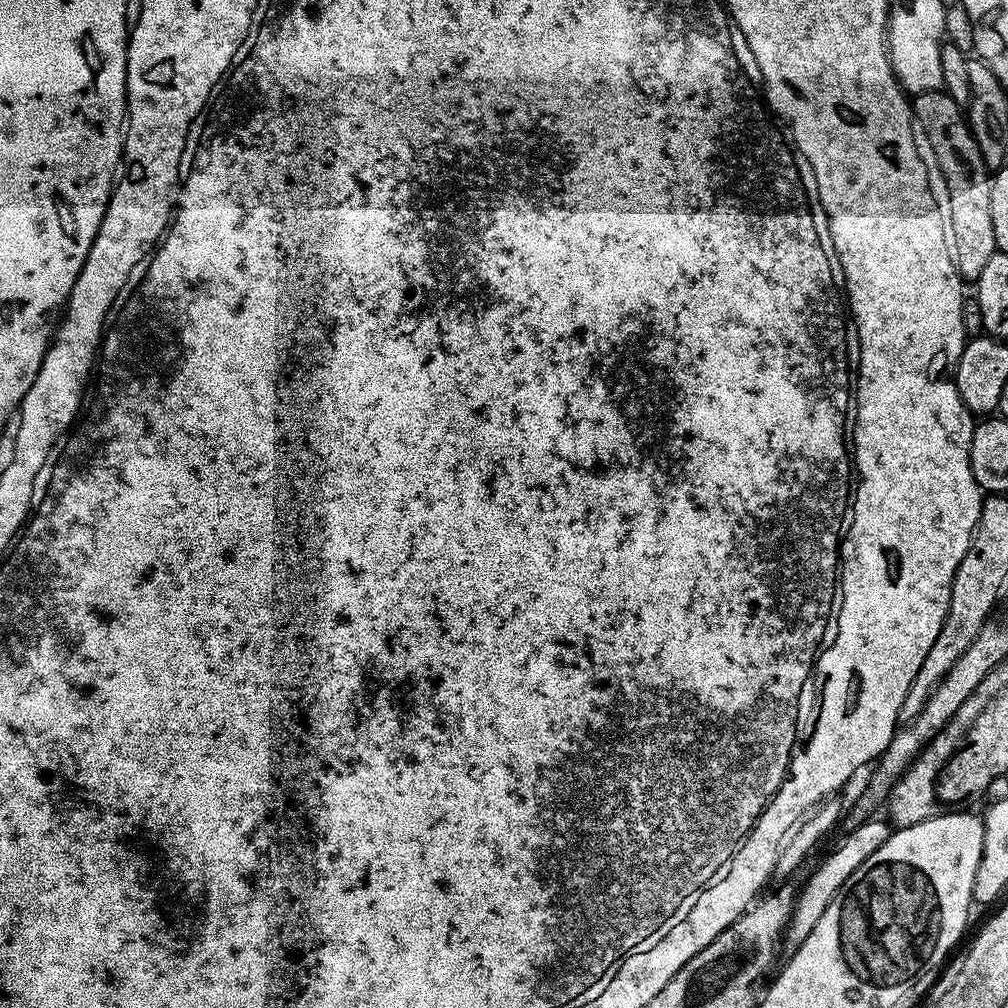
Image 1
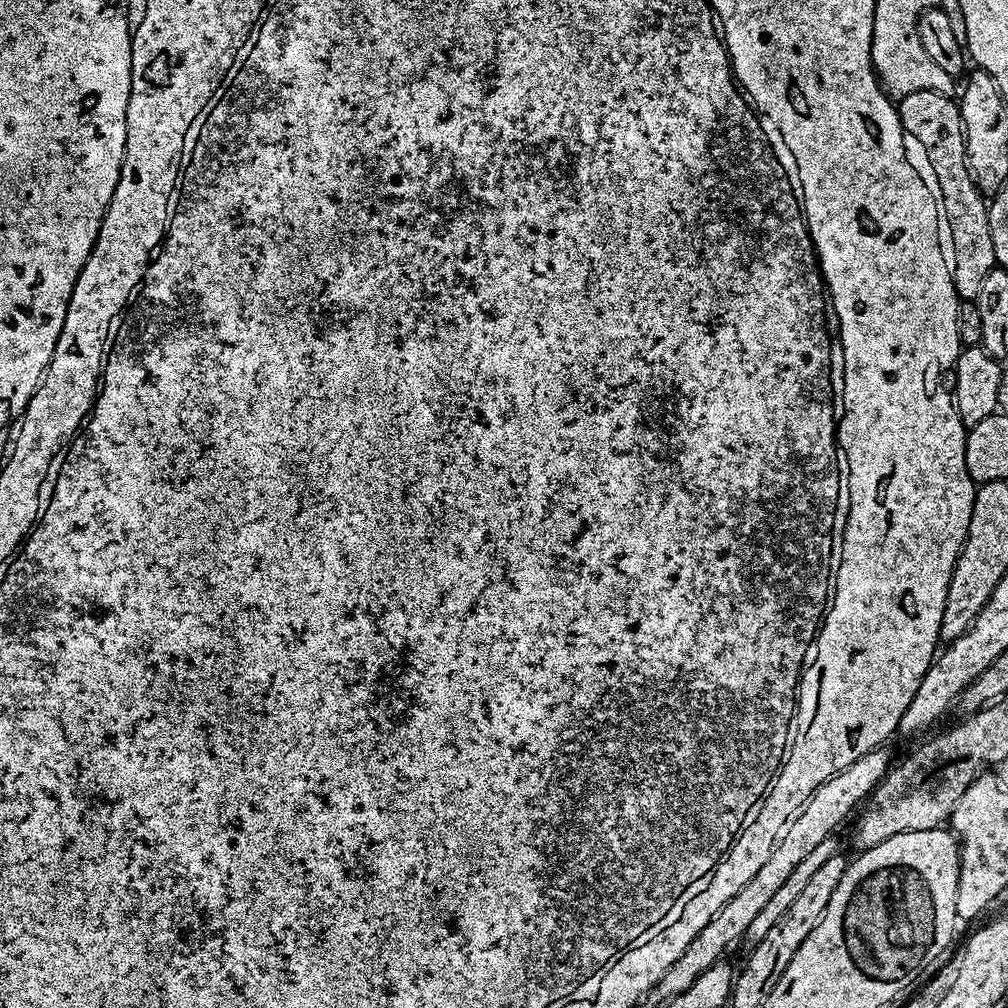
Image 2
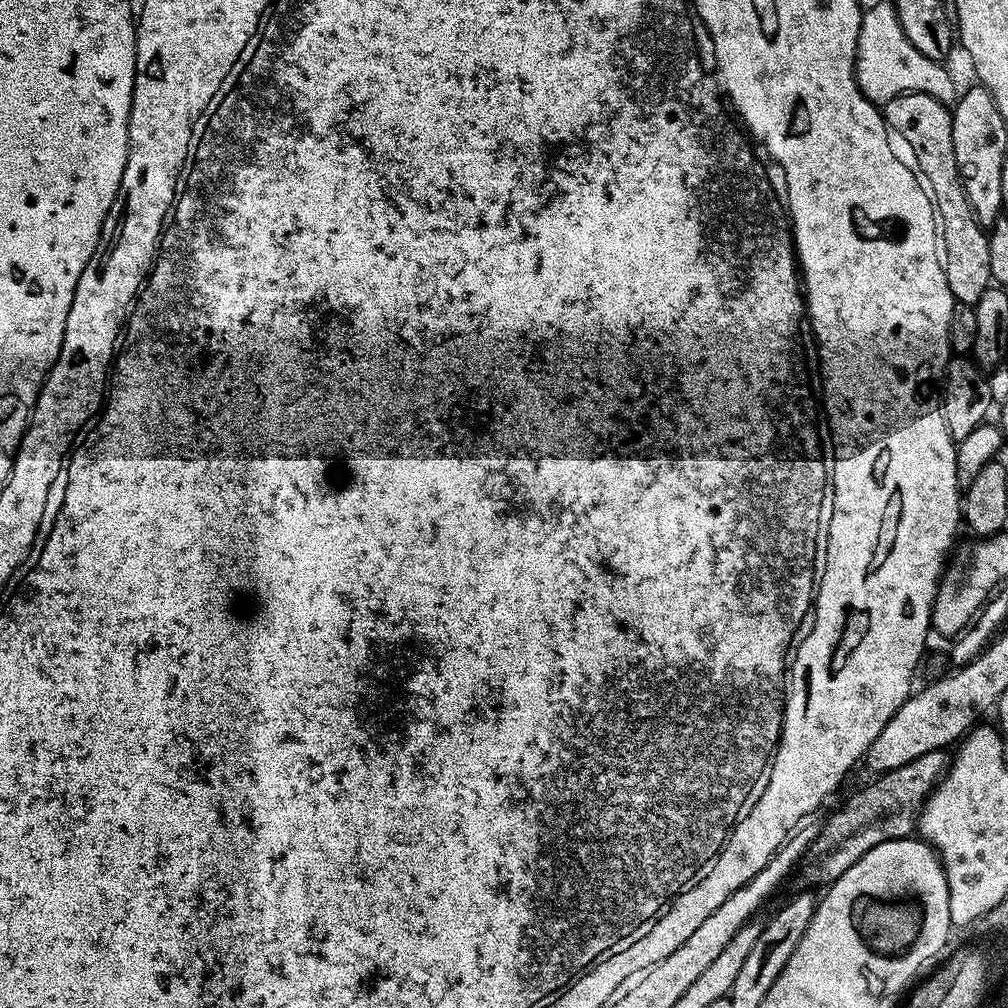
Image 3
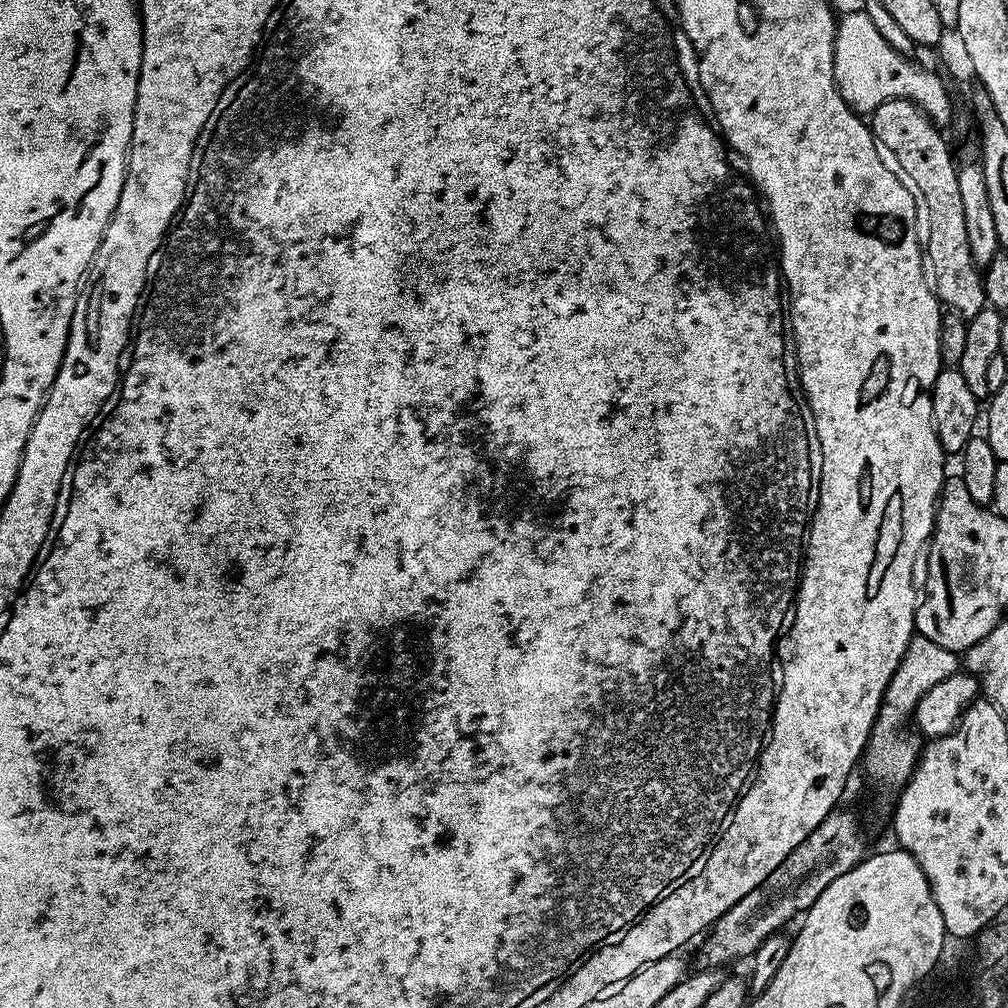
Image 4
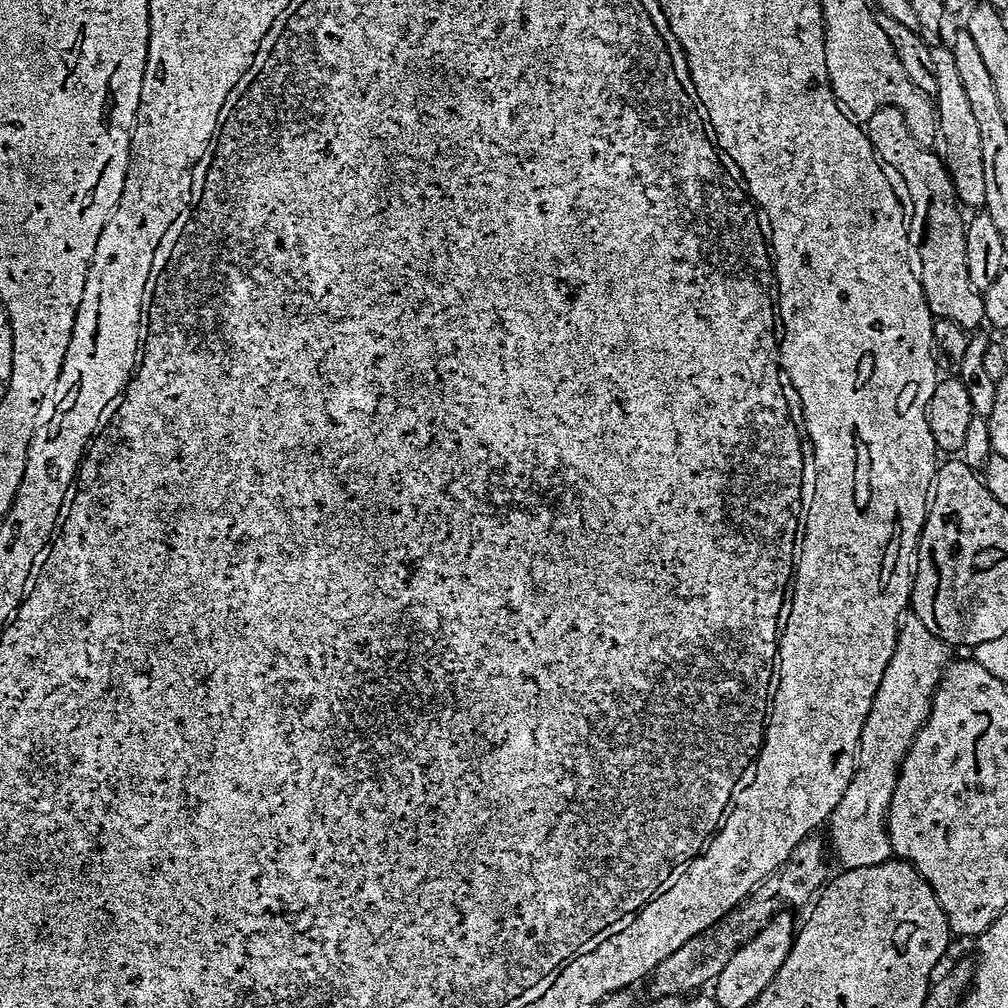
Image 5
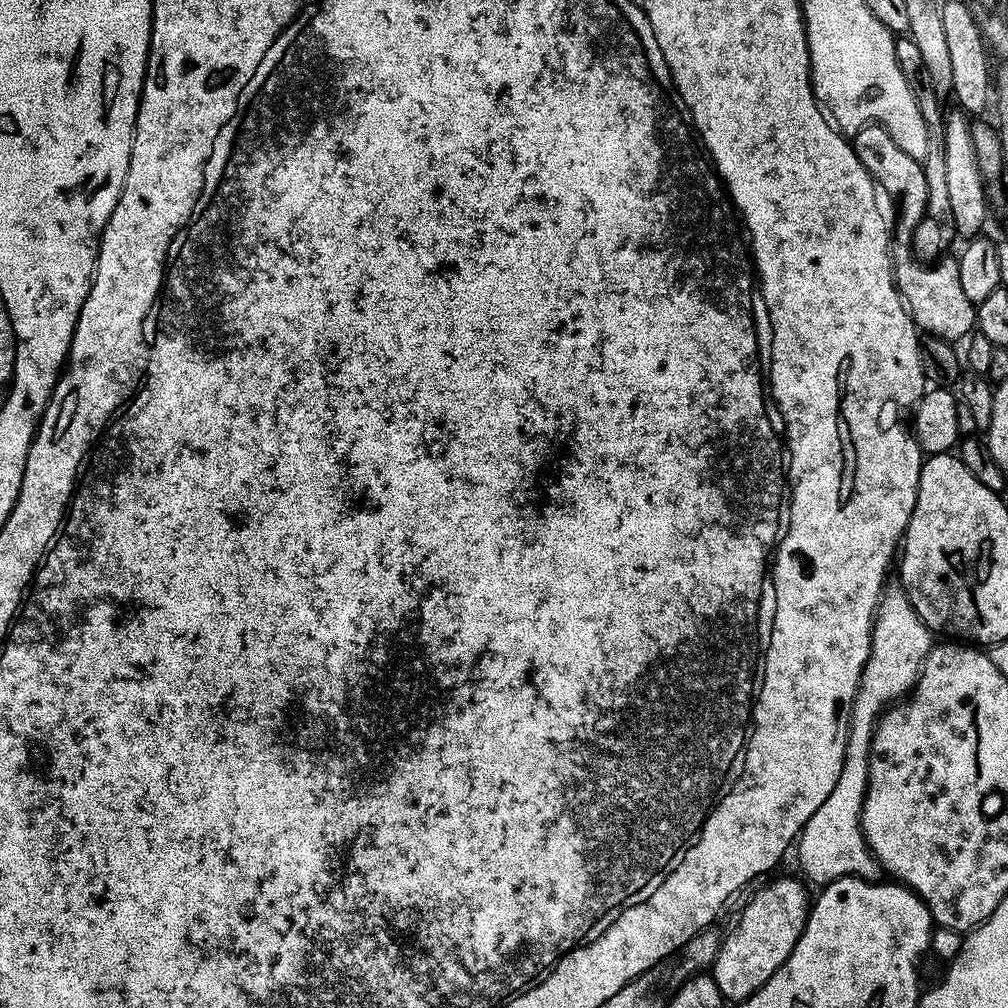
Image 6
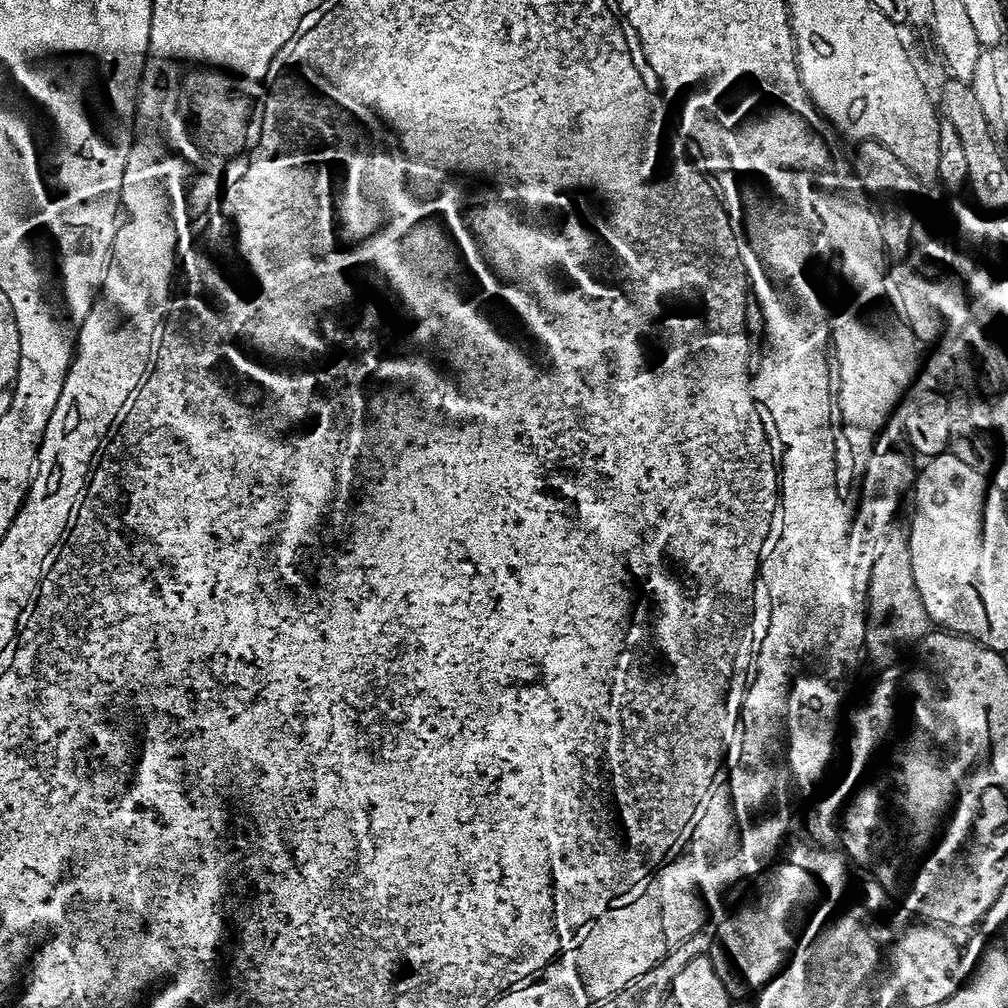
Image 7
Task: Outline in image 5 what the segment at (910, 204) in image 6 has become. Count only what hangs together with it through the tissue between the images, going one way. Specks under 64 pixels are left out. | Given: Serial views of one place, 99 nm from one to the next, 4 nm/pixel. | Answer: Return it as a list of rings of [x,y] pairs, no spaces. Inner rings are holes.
[[[879,108],[868,117],[866,135],[879,163],[885,169],[893,168],[908,187],[909,194],[917,200],[912,208],[910,232],[914,237],[914,256],[916,252],[921,262],[918,267],[920,285],[933,317],[954,322],[965,330],[979,329],[976,327],[985,323],[984,298],[966,274],[966,220],[960,217],[962,208],[943,159],[913,140],[904,121],[904,113],[897,108]]]

